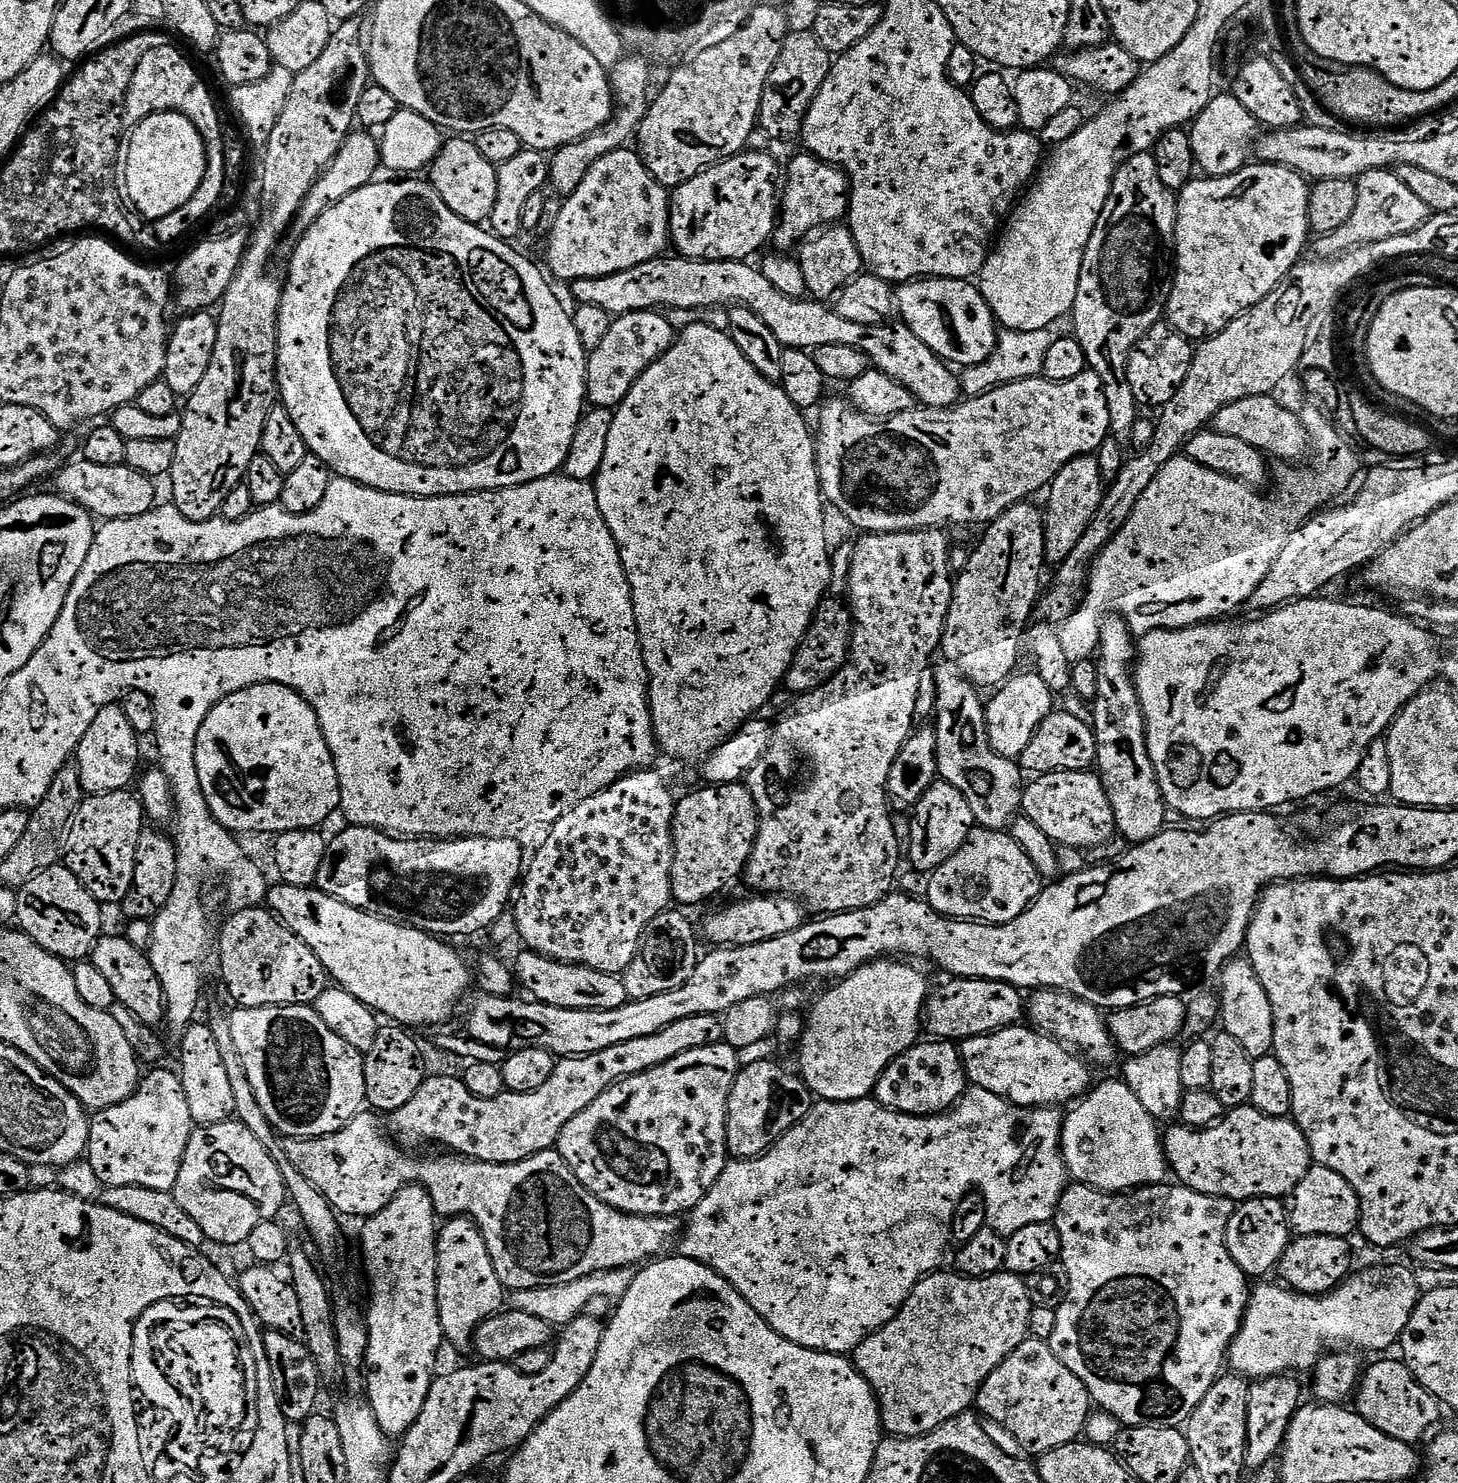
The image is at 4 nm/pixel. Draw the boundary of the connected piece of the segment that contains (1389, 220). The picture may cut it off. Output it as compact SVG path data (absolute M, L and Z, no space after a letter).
M1391 169L1368 170L1355 180L1354 214L1337 230L1323 233L1309 243L1309 253L1315 259L1332 259L1353 248L1376 244L1386 238L1408 233L1420 227L1433 216L1432 208L1426 205L1408 186L1404 179Z

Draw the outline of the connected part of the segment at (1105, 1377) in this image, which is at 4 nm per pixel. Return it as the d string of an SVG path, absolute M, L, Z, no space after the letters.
M1075 1182L1069 1183L1065 1188L1060 1205L1056 1207L1054 1223L1060 1235L1059 1263L1064 1264L1062 1272L1066 1277L1066 1295L1059 1301L1060 1309L1056 1312L1056 1325L1052 1328L1050 1343L1057 1358L1086 1386L1086 1390L1092 1396L1093 1405L1110 1413L1121 1425L1129 1428L1155 1424L1187 1425L1198 1402L1202 1402L1212 1383L1221 1375L1220 1364L1222 1368L1228 1345L1232 1343L1236 1331L1240 1328L1240 1321L1244 1319L1244 1309L1248 1307L1250 1295L1249 1277L1236 1265L1234 1258L1230 1258L1228 1248L1224 1244L1226 1226L1232 1217L1233 1207L1233 1201L1224 1196L1202 1194L1179 1182L1146 1184L1143 1188L1131 1192L1117 1193L1099 1192L1096 1188Z

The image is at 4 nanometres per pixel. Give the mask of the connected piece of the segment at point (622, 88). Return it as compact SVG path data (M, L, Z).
M625 55L624 59L610 69L612 82L612 94L614 97L614 115L604 127L593 132L591 136L585 136L582 140L575 140L573 144L567 144L557 148L550 156L550 184L561 192L561 197L567 198L572 195L578 186L582 186L582 178L590 170L593 160L602 158L607 152L615 152L628 139L637 135L640 124L644 121L645 114L650 107L650 95L648 87L652 84L652 72L648 69L649 61L643 55Z

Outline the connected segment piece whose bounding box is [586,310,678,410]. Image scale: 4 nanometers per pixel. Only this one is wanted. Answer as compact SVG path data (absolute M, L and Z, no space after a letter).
M660 310L628 312L625 316L615 317L598 348L588 352L587 403L609 410L619 406L642 373L655 360L662 358L666 350L670 350L677 335L678 332L670 326L665 313Z

